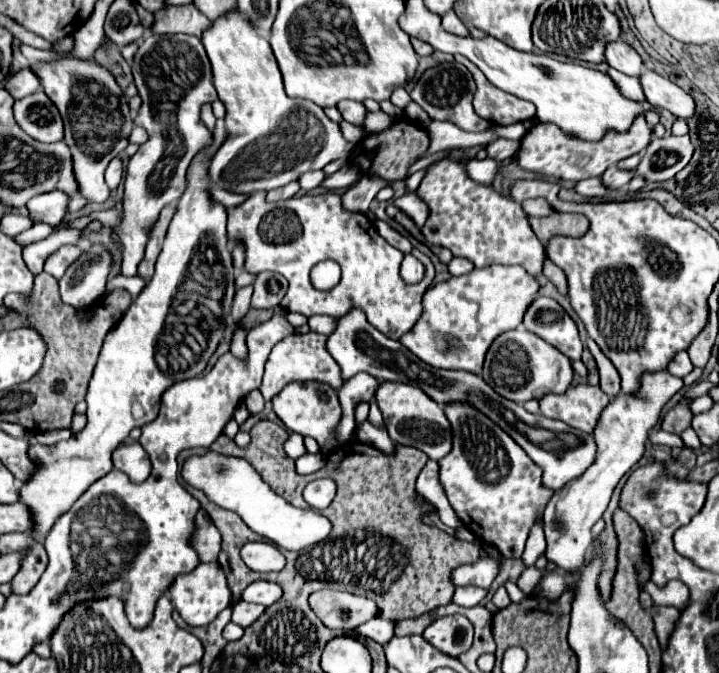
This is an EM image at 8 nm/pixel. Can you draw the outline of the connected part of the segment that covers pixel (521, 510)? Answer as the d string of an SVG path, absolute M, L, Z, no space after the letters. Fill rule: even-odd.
M448 403L444 413L452 425L452 451L440 461L440 481L452 509L482 543L496 547L506 559L520 559L528 533L554 491L542 485L542 471L524 449L476 407Z

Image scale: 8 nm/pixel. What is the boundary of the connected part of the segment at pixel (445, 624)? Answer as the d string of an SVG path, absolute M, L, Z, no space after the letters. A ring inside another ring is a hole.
M448 615L434 619L424 631L424 639L450 657L458 657L460 653L468 651L472 645L472 637L474 627L464 615Z

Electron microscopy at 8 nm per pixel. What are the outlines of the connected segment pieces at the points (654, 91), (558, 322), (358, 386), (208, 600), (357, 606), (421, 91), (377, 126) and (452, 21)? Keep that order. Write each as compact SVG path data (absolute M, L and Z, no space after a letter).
M646 71L640 75L640 83L644 89L646 99L660 107L660 109L668 109L672 111L676 117L680 119L688 119L694 115L694 99L680 89L676 83L672 83L670 79L654 73L654 71Z
M536 297L524 313L522 325L540 335L546 343L562 351L570 361L578 361L582 355L582 343L578 337L576 323L570 315L550 297Z
M358 373L352 379L348 379L338 391L338 399L342 405L342 421L340 421L340 441L342 443L350 441L350 433L354 429L356 405L362 401L370 403L374 399L378 385L380 385L378 379L370 377L368 373Z
M216 561L200 563L194 571L178 575L170 587L170 597L172 597L172 605L178 609L182 619L192 627L202 627L212 623L218 617L218 613L230 607L232 603L232 593L228 591L226 575Z
M322 589L308 597L312 611L330 629L352 631L356 625L374 617L374 601L346 591Z
M454 61L454 63L436 65L436 67L424 71L424 75L418 79L418 83L410 95L430 115L430 119L450 121L464 131L486 131L492 123L488 123L486 119L480 119L476 115L476 111L472 107L474 91L476 91L476 83L474 83L472 73L464 65Z
M378 111L378 113L368 113L366 117L366 131L368 133L380 133L384 129L388 129L392 125L392 117L386 115L384 111Z
M448 11L446 15L442 15L442 27L450 33L456 33L456 35L462 35L462 37L468 37L468 29L464 27L464 23L458 19L458 15L454 15L454 11Z

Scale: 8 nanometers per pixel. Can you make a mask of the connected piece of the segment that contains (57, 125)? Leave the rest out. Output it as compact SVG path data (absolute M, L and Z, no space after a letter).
M36 91L14 103L16 123L36 141L56 143L62 139L62 119L44 91Z

